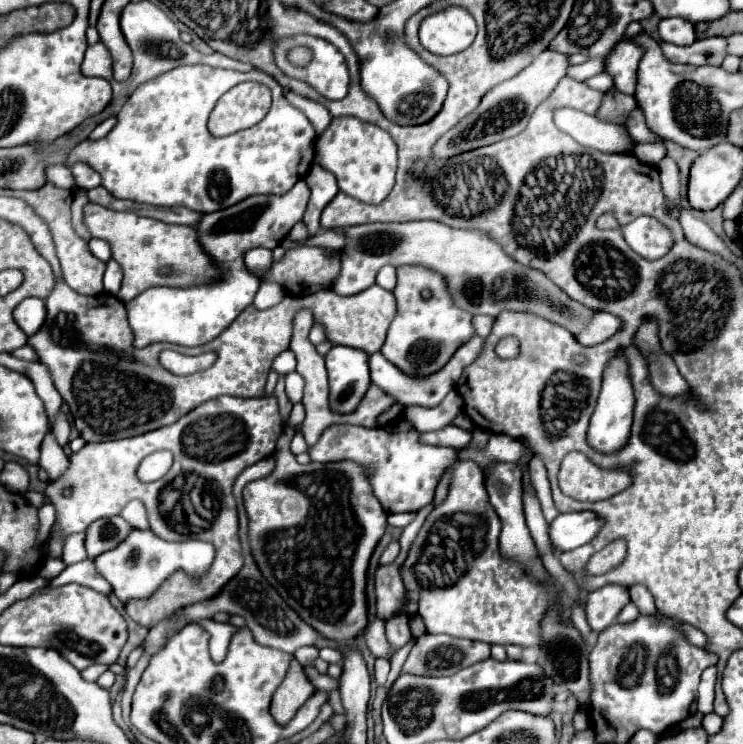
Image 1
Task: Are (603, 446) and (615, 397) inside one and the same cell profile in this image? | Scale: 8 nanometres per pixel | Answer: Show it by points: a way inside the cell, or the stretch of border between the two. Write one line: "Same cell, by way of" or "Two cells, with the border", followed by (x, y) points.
Same cell, by way of (609, 444), (602, 431)

